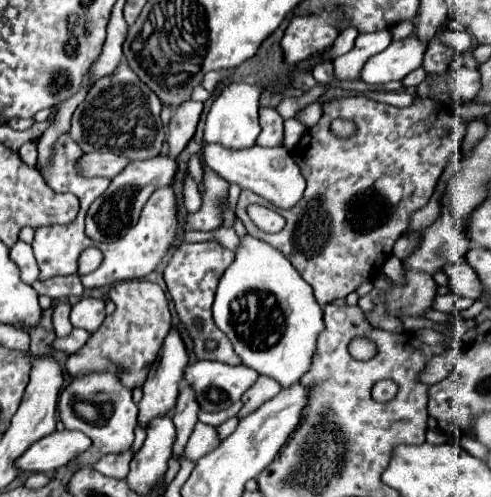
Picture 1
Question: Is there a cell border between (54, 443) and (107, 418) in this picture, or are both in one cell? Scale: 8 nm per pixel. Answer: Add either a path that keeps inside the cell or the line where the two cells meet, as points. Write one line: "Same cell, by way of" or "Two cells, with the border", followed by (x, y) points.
Two cells, with the border (65, 428), (70, 431), (83, 431), (92, 440), (92, 446), (87, 451), (84, 451), (83, 454), (76, 455), (76, 458), (69, 462), (68, 467)

